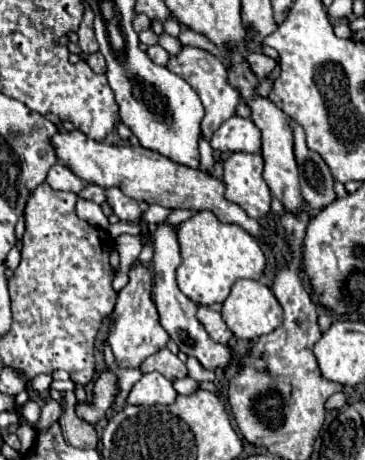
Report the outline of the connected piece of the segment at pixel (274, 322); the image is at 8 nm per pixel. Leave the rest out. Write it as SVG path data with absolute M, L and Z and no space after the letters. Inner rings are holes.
M236 280L230 290L230 296L224 300L222 318L228 324L228 328L234 332L236 338L254 340L254 338L260 338L262 334L276 330L282 324L282 308L280 308L274 292L268 286L264 286L262 282Z

